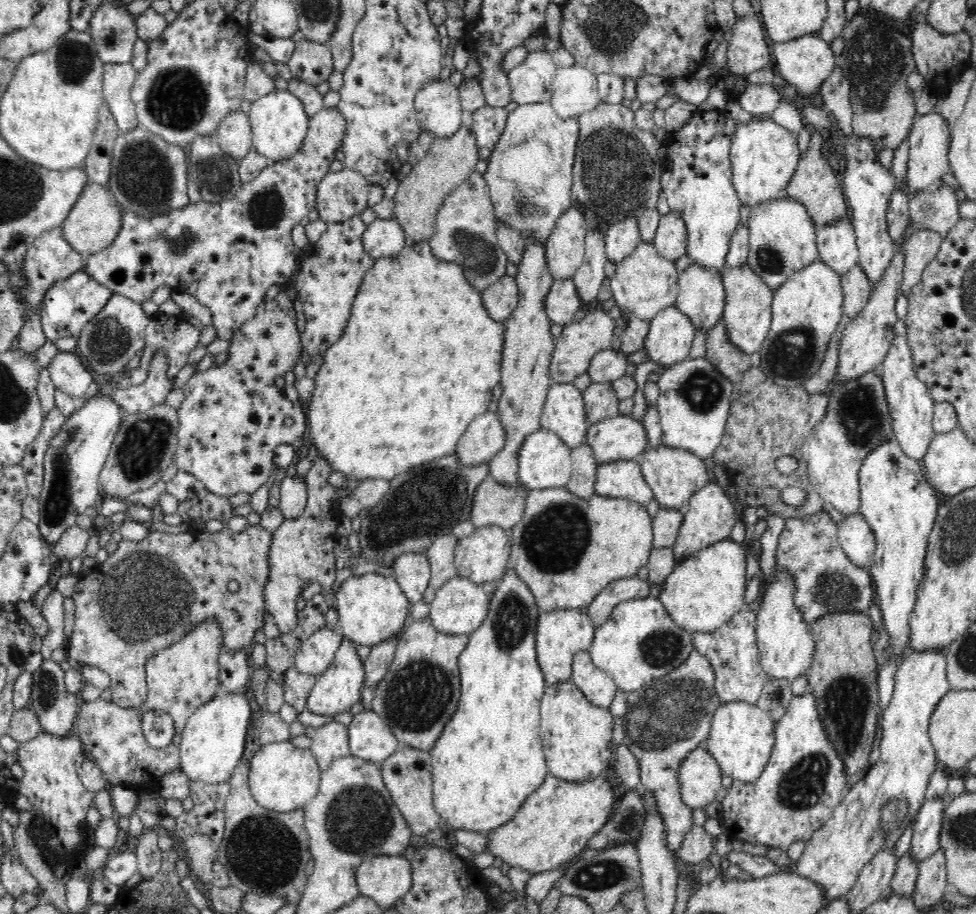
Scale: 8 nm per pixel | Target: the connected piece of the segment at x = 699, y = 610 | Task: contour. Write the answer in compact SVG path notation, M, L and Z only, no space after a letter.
M729 539L688 555L678 562L655 595L674 622L688 632L712 632L744 607L746 545Z

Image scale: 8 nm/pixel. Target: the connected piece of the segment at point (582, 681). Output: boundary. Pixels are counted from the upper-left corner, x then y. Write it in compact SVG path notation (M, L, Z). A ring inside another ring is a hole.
M589 651L576 652L570 680L592 704L602 708L609 708L618 689L615 682L592 662Z

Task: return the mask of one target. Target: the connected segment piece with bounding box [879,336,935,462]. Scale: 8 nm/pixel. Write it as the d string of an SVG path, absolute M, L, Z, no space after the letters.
M896 336L892 346L880 365L879 374L883 380L884 394L891 413L893 436L906 456L921 461L935 436L932 426L934 401L928 394L926 385L918 380L915 373L912 350L907 338Z

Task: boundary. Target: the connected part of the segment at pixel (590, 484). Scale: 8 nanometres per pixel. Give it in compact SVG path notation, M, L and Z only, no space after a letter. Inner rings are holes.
M581 444L572 449L573 469L569 481L565 484L568 492L580 498L589 499L595 495L597 462L589 444Z

